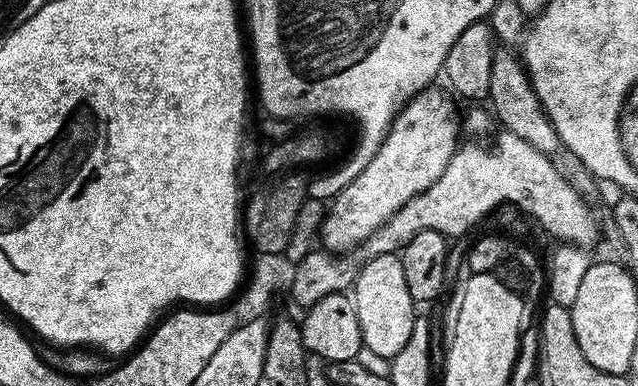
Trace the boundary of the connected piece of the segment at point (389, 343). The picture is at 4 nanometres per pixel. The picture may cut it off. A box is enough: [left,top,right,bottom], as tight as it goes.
[352,252,416,361]

